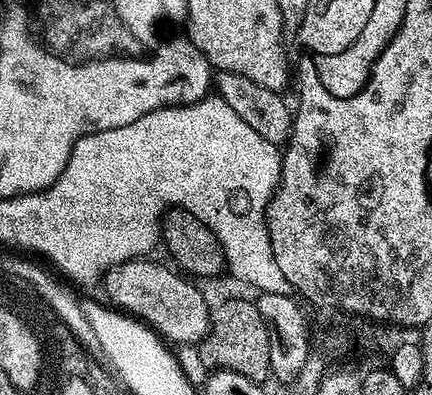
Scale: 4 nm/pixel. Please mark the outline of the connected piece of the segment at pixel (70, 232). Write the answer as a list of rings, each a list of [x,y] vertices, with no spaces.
[[[207,96],[189,106],[165,106],[139,116],[135,124],[107,128],[78,140],[59,180],[37,194],[37,220],[41,216],[43,220],[49,218],[53,202],[53,226],[37,226],[37,234],[47,234],[55,242],[69,242],[71,252],[83,252],[85,272],[105,272],[134,258],[152,255],[149,253],[159,246],[159,219],[166,210],[180,208],[215,232],[225,253],[228,273],[254,286],[254,291],[289,294],[287,276],[275,264],[265,223],[265,210],[281,183],[281,155],[279,147],[243,124],[221,98]]]

